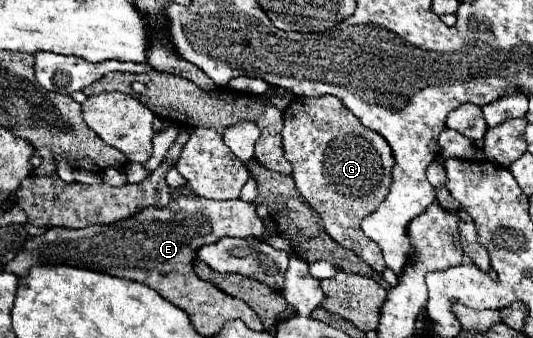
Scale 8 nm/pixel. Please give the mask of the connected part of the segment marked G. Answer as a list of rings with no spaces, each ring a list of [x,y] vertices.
[[[296,96],[284,110],[282,142],[284,142],[284,156],[292,164],[292,178],[296,182],[296,188],[304,196],[304,200],[320,214],[324,230],[344,248],[354,250],[366,264],[374,266],[374,270],[384,272],[386,264],[382,258],[382,250],[374,240],[366,238],[366,234],[360,228],[360,222],[366,214],[374,212],[382,204],[382,200],[390,190],[394,158],[386,140],[378,132],[372,132],[366,126],[362,126],[360,120],[336,96],[320,96],[320,98]]]

